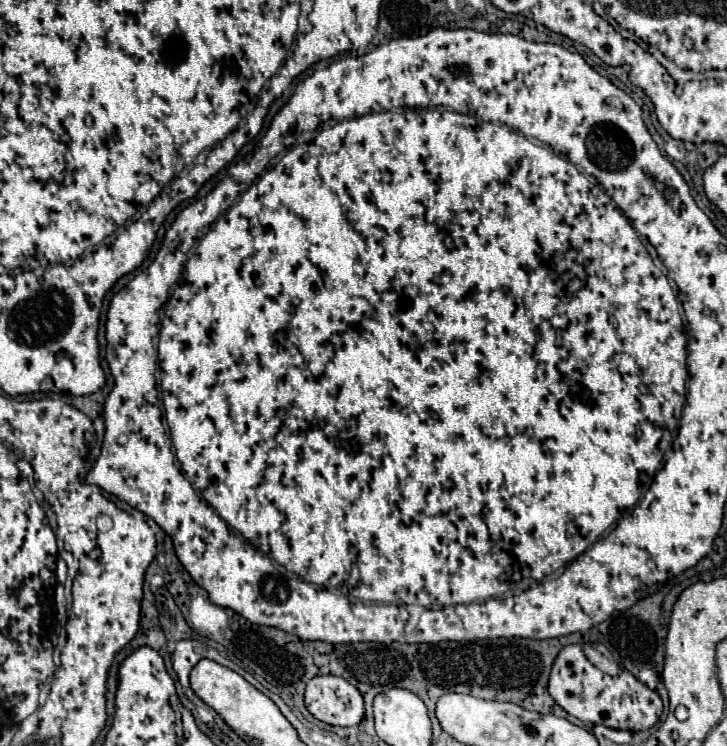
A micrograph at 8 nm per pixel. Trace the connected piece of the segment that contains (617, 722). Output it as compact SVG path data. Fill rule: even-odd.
M568 644L556 656L548 678L548 692L558 706L584 724L604 724L618 730L648 730L662 714L662 698L656 690L650 690L626 668L620 674L610 676L598 670L584 654L584 644Z

